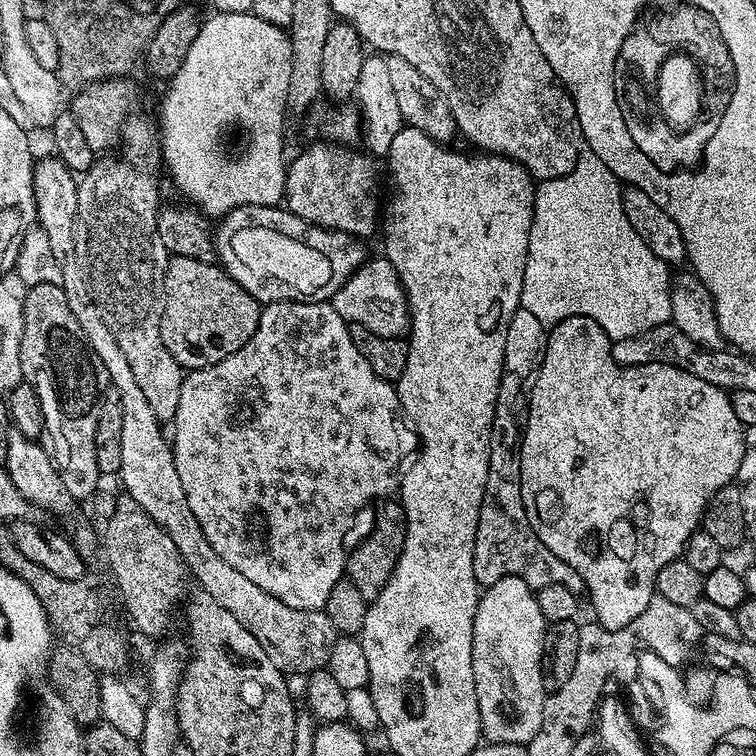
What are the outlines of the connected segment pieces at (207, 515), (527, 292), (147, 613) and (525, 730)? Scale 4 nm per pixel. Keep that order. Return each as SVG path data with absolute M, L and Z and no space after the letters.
M283 300L263 305L258 330L254 330L250 342L246 342L242 350L222 358L222 362L217 364L193 368L185 375L174 421L176 433L173 436L171 433L170 436L178 482L182 482L182 490L186 490L186 502L194 518L198 518L198 526L202 526L202 534L206 534L206 542L214 546L218 558L222 558L222 562L230 562L230 566L234 566L234 570L240 571L245 578L250 578L254 586L262 586L266 594L274 594L278 602L286 602L286 606L311 612L323 609L326 598L330 598L330 590L334 590L338 581L345 579L344 539L348 536L348 527L351 526L356 511L366 507L368 503L371 505L381 498L391 497L397 491L398 473L418 448L416 430L409 425L400 407L393 381L378 378L378 374L370 370L370 362L366 362L362 354L358 354L358 346L354 346L350 338L348 325L349 321L343 320L338 310L334 310L328 302L319 304Z
M585 150L578 162L574 162L570 174L536 184L520 307L530 310L538 322L551 326L571 316L585 316L594 318L611 341L634 338L634 334L654 330L654 326L671 321L672 277L670 265L662 262L662 258L658 258L658 254L634 234L634 226L630 226L626 219L621 181L608 169L606 162L598 158L598 154Z
M120 494L108 521L104 524L102 544L108 568L116 579L116 588L124 595L124 608L136 628L144 636L160 636L168 628L168 619L176 603L190 585L190 573L178 554L178 546L170 542L170 534L126 494Z
M507 576L483 589L474 614L472 661L485 741L526 746L538 734L546 695L540 669L545 627L536 593L522 578Z

